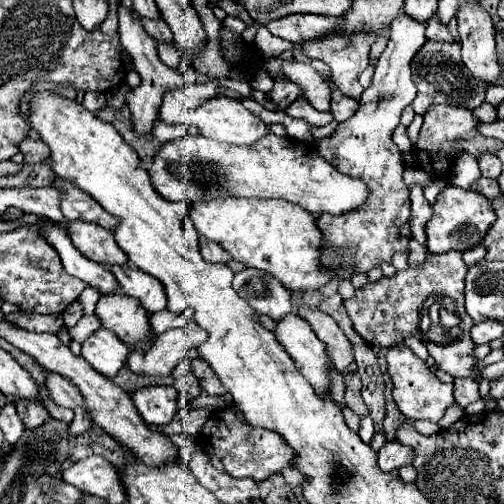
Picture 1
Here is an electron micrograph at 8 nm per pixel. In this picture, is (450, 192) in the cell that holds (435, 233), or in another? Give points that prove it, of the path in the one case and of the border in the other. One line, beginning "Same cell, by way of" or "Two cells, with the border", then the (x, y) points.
Same cell, by way of (443, 228)

